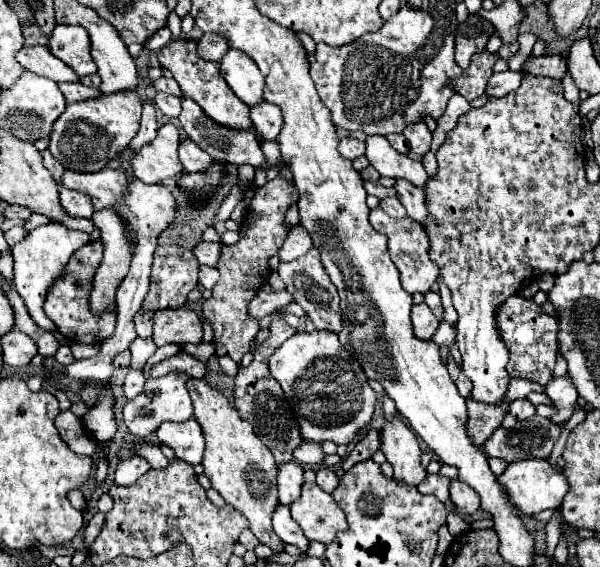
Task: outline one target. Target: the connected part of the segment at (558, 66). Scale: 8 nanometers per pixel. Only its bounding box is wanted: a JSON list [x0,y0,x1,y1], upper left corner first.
[520,55,568,79]

